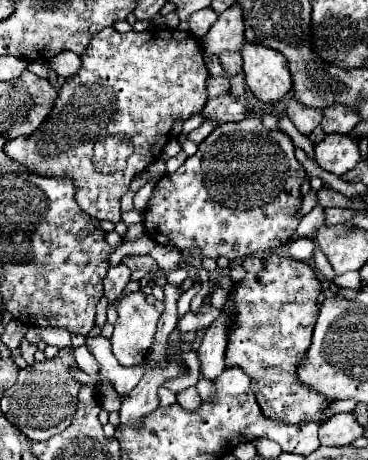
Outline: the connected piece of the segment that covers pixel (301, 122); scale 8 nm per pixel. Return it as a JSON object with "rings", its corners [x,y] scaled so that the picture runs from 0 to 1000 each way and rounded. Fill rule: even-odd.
{"rings":[[[791,209],[785,226],[780,226],[780,252],[785,261],[802,270],[802,278],[840,296],[851,287],[851,278],[872,265],[878,257],[878,243],[861,239],[861,235],[834,235],[834,230],[818,230],[818,222],[807,222],[802,209]]]}

